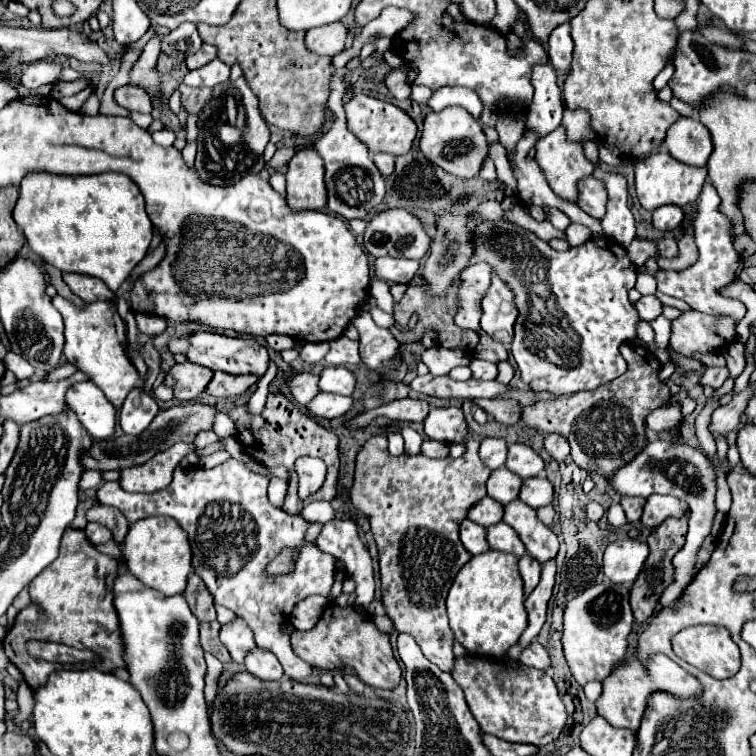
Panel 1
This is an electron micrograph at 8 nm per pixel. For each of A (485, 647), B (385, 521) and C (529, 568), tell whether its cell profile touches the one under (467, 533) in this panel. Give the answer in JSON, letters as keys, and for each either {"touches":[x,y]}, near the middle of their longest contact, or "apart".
{"A":{"touches":[481,552]},"B":{"touches":[460,539]},"C":"apart"}

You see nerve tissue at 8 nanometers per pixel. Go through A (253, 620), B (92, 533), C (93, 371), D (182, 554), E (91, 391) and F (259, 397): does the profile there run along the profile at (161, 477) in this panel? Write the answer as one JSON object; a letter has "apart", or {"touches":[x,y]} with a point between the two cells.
{"A":{"touches":[147,493]},"B":"apart","C":"apart","D":"apart","E":"apart","F":"apart"}

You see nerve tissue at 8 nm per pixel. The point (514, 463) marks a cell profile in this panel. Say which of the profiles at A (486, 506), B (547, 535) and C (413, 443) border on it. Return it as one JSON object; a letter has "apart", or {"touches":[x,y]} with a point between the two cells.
{"A":"apart","B":"apart","C":"apart"}

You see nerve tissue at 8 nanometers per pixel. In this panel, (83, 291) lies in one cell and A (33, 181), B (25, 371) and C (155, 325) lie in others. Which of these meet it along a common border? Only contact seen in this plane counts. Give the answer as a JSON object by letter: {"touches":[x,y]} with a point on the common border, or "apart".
{"A":{"touches":[92,276]},"B":"apart","C":"apart"}

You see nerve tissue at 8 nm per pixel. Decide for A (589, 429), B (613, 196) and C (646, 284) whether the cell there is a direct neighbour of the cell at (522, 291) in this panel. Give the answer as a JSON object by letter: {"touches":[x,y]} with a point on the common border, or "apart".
{"A":{"touches":[605,382]},"B":{"touches":[614,241]},"C":{"touches":[635,280]}}

